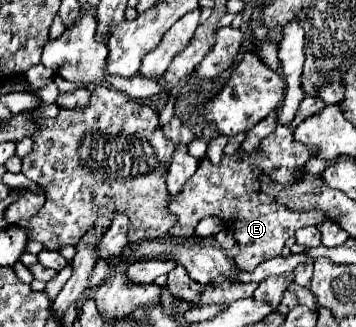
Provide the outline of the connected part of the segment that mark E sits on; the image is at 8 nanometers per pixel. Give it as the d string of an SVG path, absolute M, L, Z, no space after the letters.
M294 18L282 28L282 38L278 44L278 60L286 78L286 96L280 108L280 122L276 130L262 140L254 152L236 150L234 154L222 154L220 164L212 164L208 158L200 158L196 174L184 184L178 196L168 200L168 212L176 216L176 222L168 230L170 238L182 240L194 234L196 224L204 216L218 216L234 234L240 252L234 256L234 264L250 272L264 260L280 256L284 242L294 236L298 228L318 226L328 220L324 212L294 212L280 204L274 196L260 192L260 178L268 176L276 184L296 184L300 182L300 172L306 168L306 162L316 156L316 150L306 148L302 142L294 140L294 130L290 122L294 120L298 106L302 102L304 86L300 82L304 66L304 28Z

